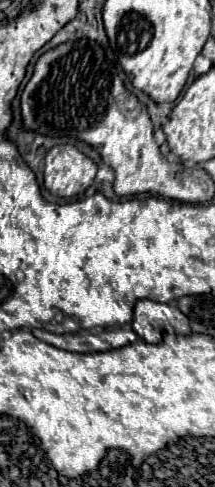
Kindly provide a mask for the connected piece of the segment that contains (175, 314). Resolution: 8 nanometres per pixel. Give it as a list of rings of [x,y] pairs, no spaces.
[[[139,300],[133,312],[133,332],[149,344],[159,344],[167,333],[166,326],[172,326],[175,334],[191,334],[189,319],[177,308],[169,304],[159,304],[153,300]]]

